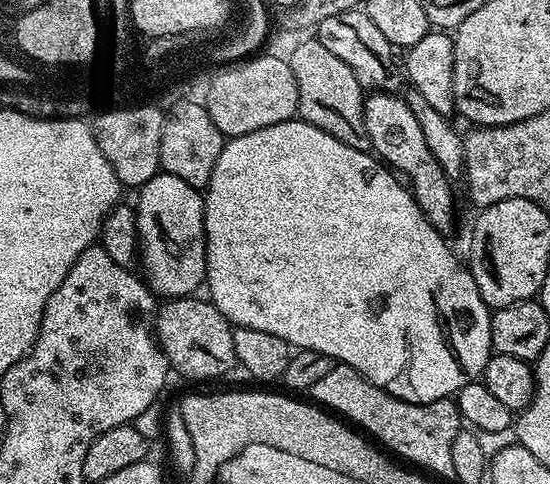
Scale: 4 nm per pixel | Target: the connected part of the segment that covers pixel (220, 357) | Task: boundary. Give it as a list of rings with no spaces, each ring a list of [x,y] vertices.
[[[190,296],[166,301],[164,305],[161,311],[156,311],[155,337],[174,375],[182,374],[193,382],[205,382],[237,366],[234,327],[214,308],[212,302],[201,296]]]

